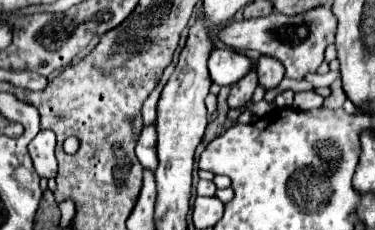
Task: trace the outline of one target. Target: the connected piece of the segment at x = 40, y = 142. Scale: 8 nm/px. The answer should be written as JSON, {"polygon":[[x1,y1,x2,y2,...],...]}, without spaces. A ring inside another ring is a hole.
{"polygon":[[40,130,38,136,28,144,28,152,32,156,34,168,38,172,40,178,54,178,56,176,56,156,54,156,54,146,56,146,56,138,52,130]]}

